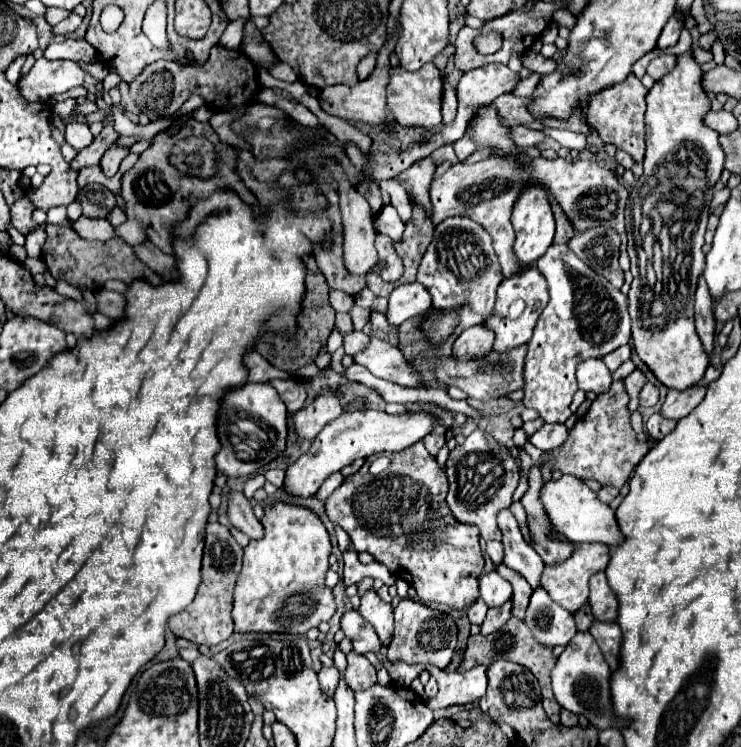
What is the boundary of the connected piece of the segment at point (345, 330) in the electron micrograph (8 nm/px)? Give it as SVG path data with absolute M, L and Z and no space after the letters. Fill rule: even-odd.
M336 313L335 325L340 329L340 333L345 336L354 330L354 326L349 314Z

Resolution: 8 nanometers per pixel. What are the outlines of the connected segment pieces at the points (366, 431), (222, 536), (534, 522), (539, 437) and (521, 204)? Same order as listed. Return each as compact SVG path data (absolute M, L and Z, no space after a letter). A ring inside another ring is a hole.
M365 410L365 412L343 412L337 420L327 424L311 444L311 448L287 468L285 490L293 496L309 498L315 496L323 480L341 470L343 466L355 462L357 458L367 458L371 454L401 452L415 442L421 442L437 426L437 418L431 412L405 412L399 416L389 416L387 412Z
M221 524L205 526L205 548L203 548L203 568L201 584L197 588L195 600L179 614L169 618L169 628L177 638L191 640L195 644L217 646L219 642L231 638L233 620L231 620L231 588L239 576L243 548L233 540L229 528Z
M533 466L531 472L529 472L529 490L523 496L521 504L527 512L527 526L529 526L529 532L531 532L529 546L543 558L543 562L547 566L555 566L555 564L561 564L563 560L567 560L573 554L575 548L551 524L551 520L549 520L549 516L547 516L543 504L541 504L543 484L545 484L545 480L541 478L541 470ZM553 534L559 534L561 538L553 540Z
M543 424L531 438L529 442L537 446L539 450L555 450L567 440L567 426L565 424Z
M529 188L523 190L523 196L517 200L513 214L511 214L511 224L515 230L515 242L513 242L513 252L517 258L517 266L521 270L533 266L551 246L553 242L553 234L555 234L555 220L553 220L553 212L547 200L547 192L545 188Z

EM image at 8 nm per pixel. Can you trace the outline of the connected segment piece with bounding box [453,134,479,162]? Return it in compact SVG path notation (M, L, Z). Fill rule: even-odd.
M465 134L461 140L457 140L455 144L453 144L453 148L455 148L455 154L457 154L457 158L463 162L465 158L469 158L473 152L477 152L479 148L473 144L473 140L471 140L471 136L469 134Z

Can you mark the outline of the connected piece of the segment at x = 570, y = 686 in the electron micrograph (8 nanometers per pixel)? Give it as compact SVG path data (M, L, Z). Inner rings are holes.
M577 632L573 640L565 646L563 654L557 660L557 666L551 672L555 700L559 702L561 708L577 716L585 716L589 724L593 724L597 730L627 728L631 720L619 718L611 706L613 700L611 700L611 688L609 688L609 682L611 682L609 674L611 674L611 668L603 660L603 654L595 644L593 636L589 632Z

